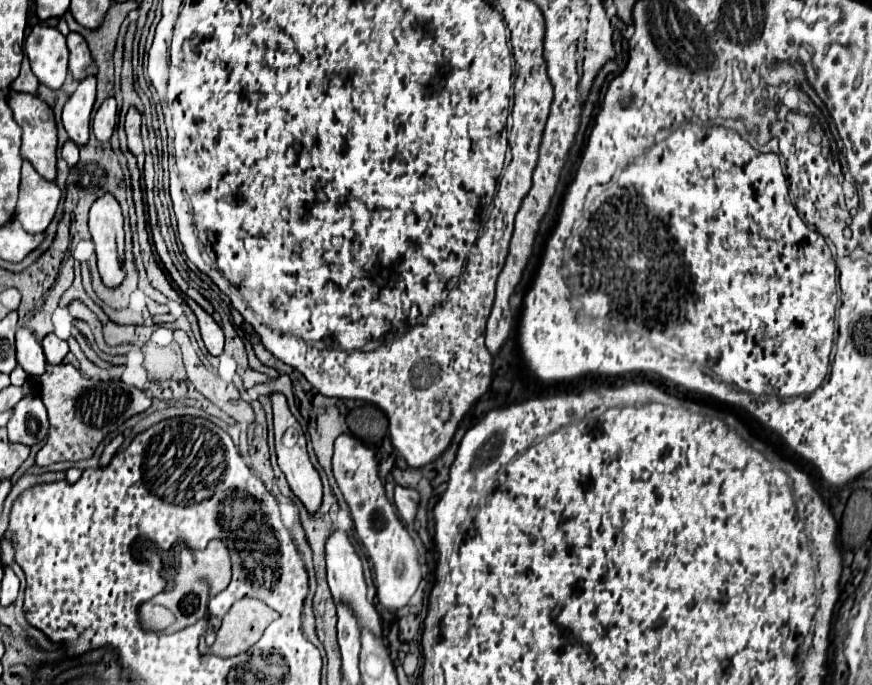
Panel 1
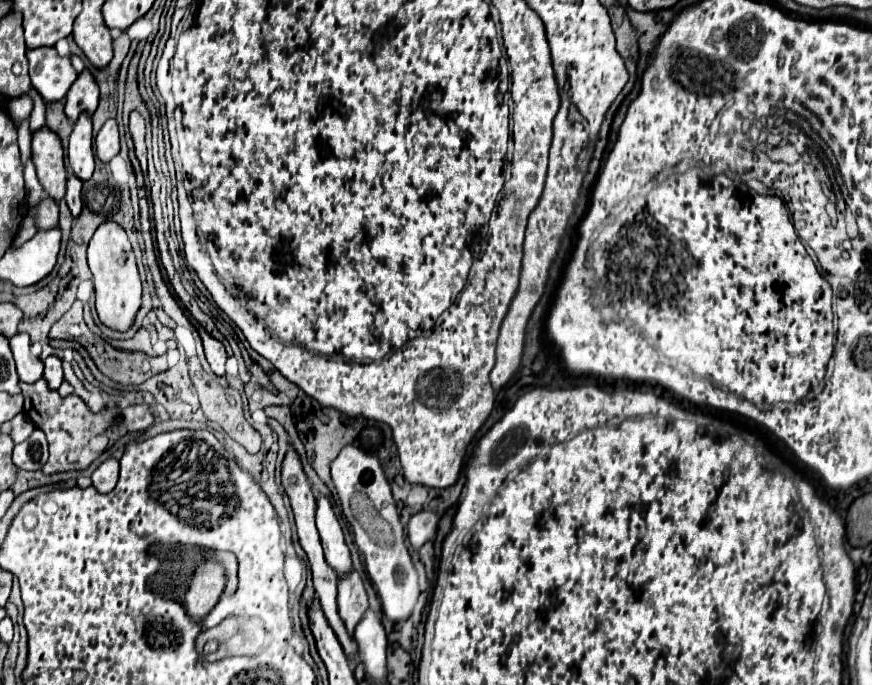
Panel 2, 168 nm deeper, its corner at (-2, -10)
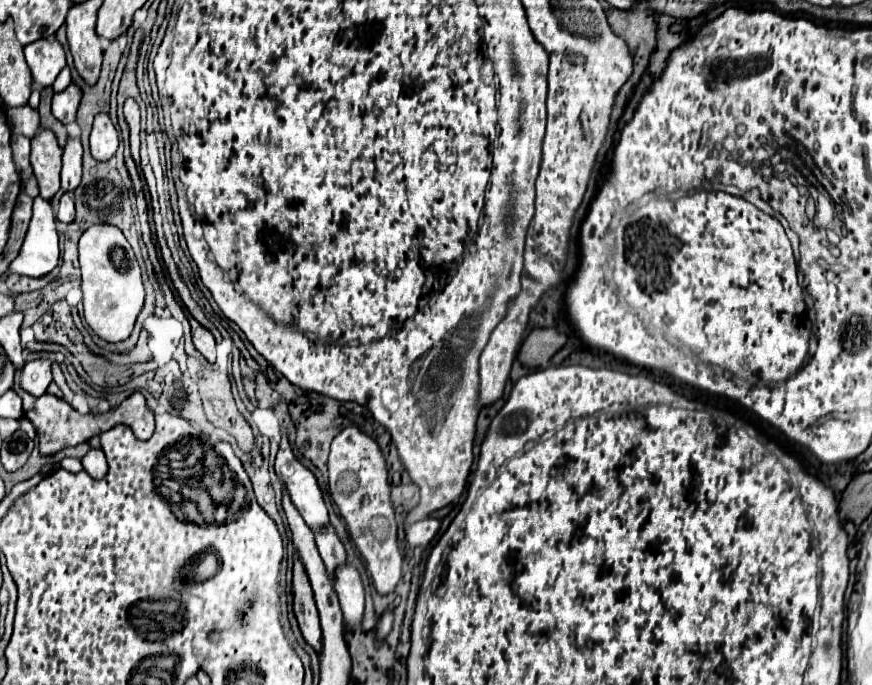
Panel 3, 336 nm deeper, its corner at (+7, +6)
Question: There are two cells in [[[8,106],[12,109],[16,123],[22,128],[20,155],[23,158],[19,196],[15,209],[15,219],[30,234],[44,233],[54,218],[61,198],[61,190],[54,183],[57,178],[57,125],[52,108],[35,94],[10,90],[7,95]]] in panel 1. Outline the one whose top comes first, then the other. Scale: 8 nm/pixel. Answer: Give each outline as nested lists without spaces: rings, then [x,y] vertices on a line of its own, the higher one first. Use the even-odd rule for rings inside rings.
[[[10,90],[7,95],[8,106],[12,109],[16,123],[22,128],[20,155],[27,160],[42,178],[54,181],[57,178],[57,125],[52,108],[35,94]]]
[[[30,162],[22,163],[15,219],[30,234],[44,233],[54,218],[61,190],[54,181],[42,178]]]

